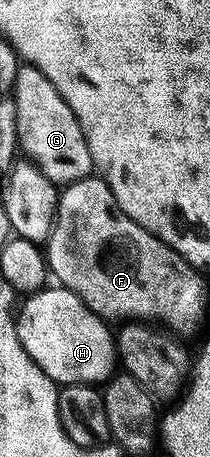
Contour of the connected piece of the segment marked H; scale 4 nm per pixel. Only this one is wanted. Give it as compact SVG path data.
M43 287L23 300L22 314L16 317L19 346L59 386L105 382L116 369L115 334L71 289L50 288Z

